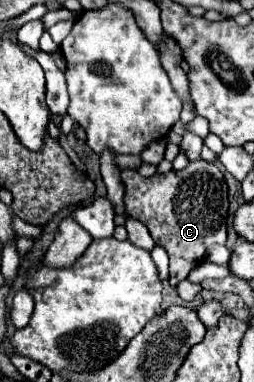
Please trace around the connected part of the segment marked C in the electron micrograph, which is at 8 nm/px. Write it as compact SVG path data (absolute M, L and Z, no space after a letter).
M197 159L189 163L183 171L169 171L165 175L153 175L153 177L141 177L137 171L125 169L121 171L121 181L125 185L125 209L131 217L139 219L151 233L151 237L157 237L157 245L161 245L169 255L169 283L177 287L181 279L189 275L193 267L197 267L205 259L205 251L213 243L225 245L227 241L227 183L223 181L223 173L203 159Z

